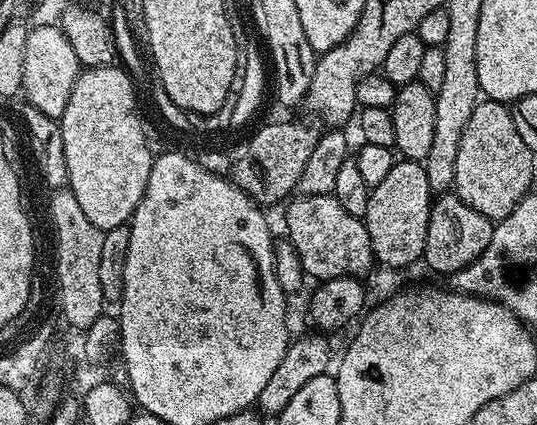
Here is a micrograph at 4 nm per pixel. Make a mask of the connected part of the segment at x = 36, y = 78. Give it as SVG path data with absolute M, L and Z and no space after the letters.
M58 23L39 24L28 31L25 38L25 71L21 73L21 96L28 105L41 110L51 119L59 120L65 114L65 106L69 106L69 94L73 94L73 82L77 82L80 71L77 54L73 54L73 46L69 46L69 38L65 38Z

